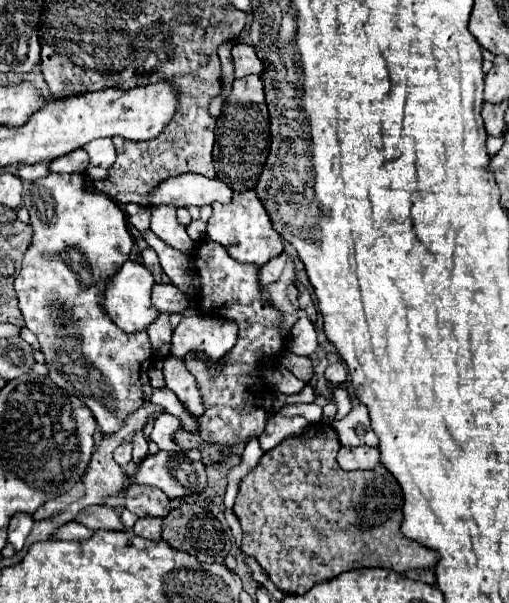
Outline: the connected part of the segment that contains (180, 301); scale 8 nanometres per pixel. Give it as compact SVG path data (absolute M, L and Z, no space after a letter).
M154 284L152 302L158 312L184 312L188 308L188 296L174 284Z

